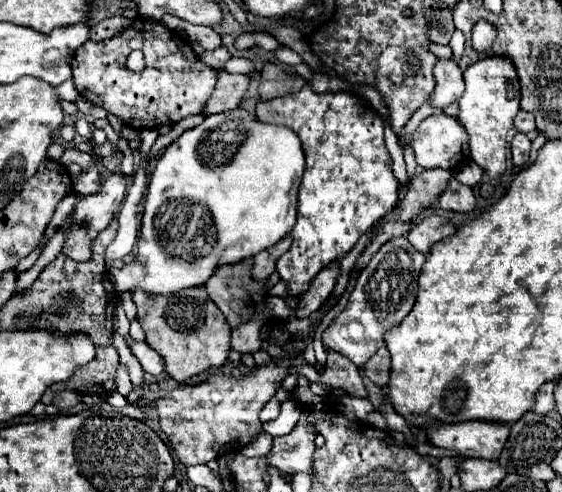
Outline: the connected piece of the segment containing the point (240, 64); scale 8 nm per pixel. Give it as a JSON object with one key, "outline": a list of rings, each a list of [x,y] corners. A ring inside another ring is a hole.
{"outline":[[[232,57],[224,65],[229,73],[249,74],[252,71],[253,63],[245,58]]]}

